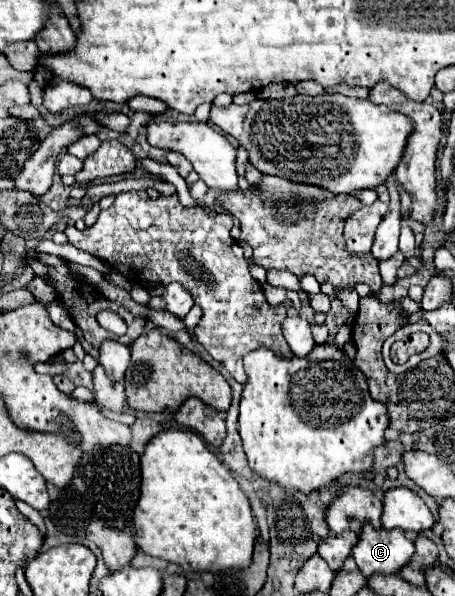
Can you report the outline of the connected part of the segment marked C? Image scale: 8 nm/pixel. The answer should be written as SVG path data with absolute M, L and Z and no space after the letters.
M364 524L358 534L358 544L352 548L352 556L360 572L370 578L372 574L398 574L414 554L414 542L404 530L376 530L372 524Z

